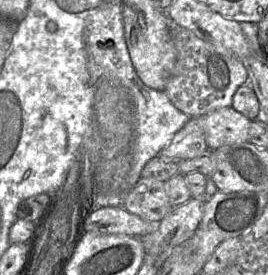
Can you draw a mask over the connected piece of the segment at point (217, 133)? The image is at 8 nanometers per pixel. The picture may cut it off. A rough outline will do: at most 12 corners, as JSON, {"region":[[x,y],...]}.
{"region":[[230,107],[202,115],[209,150],[248,142],[251,120]]}

